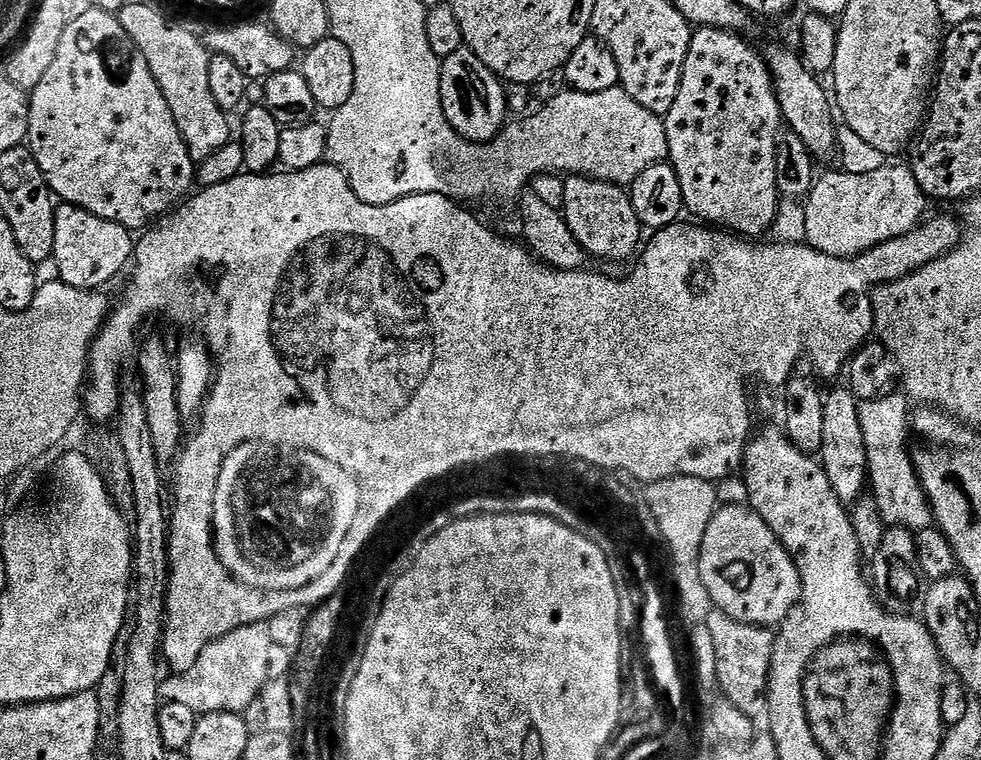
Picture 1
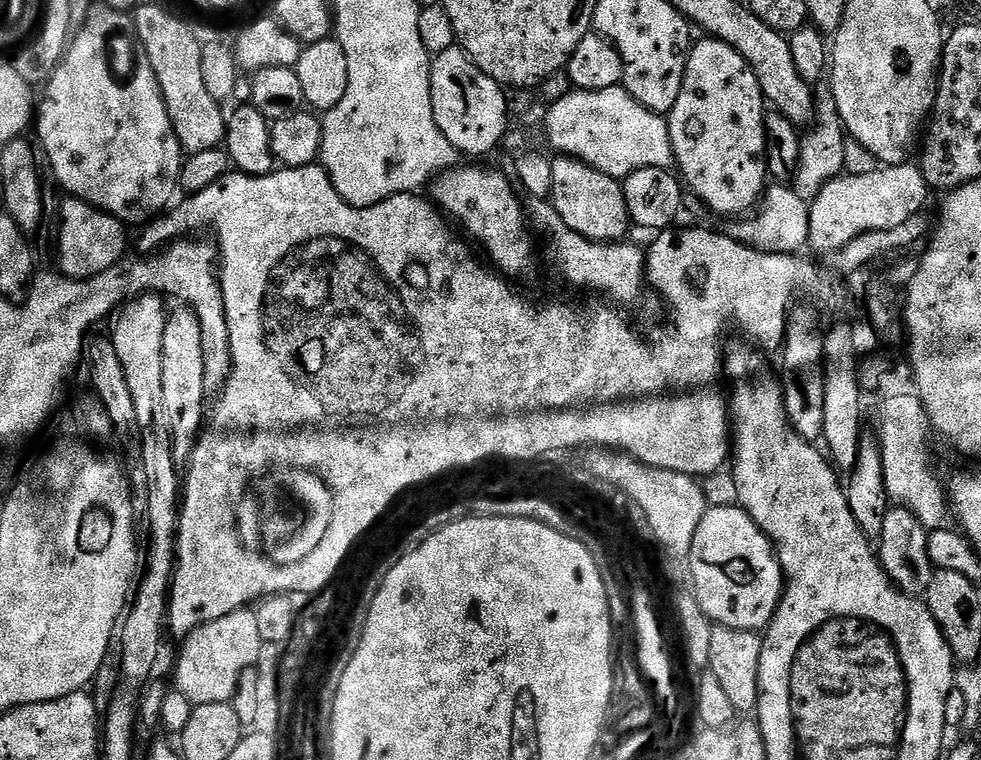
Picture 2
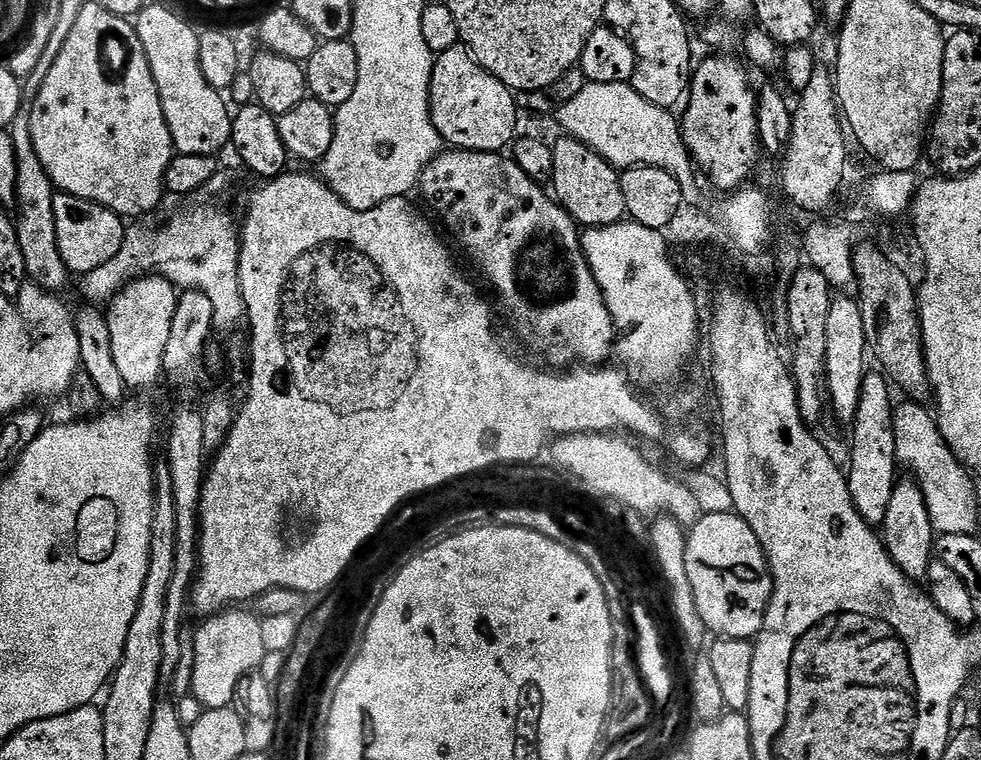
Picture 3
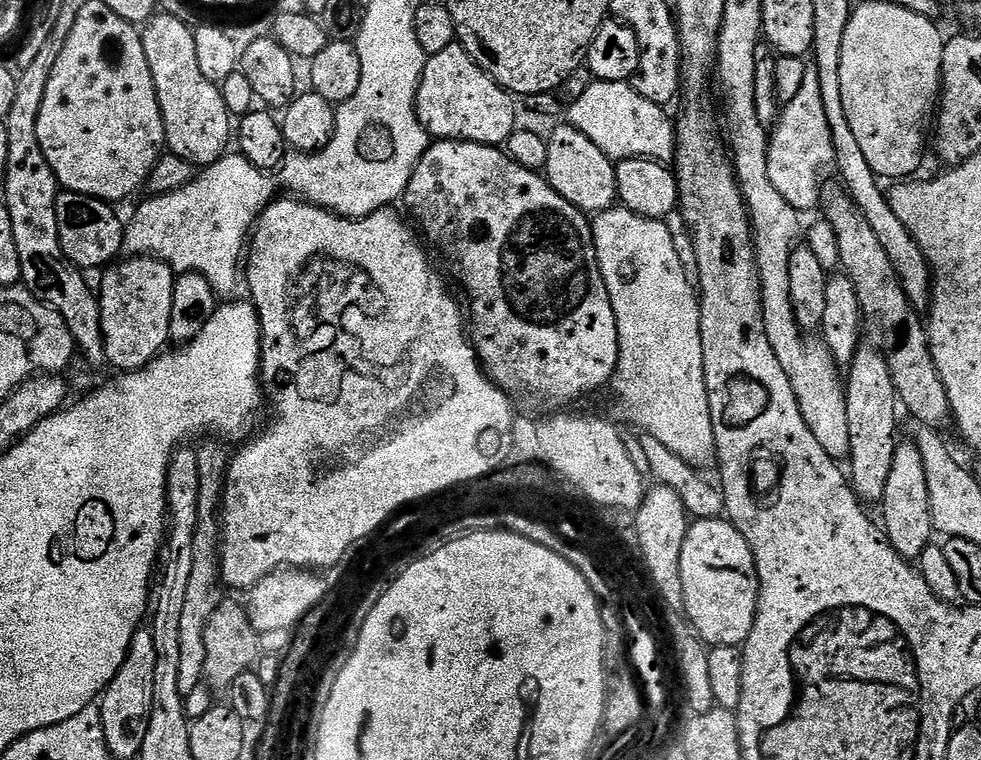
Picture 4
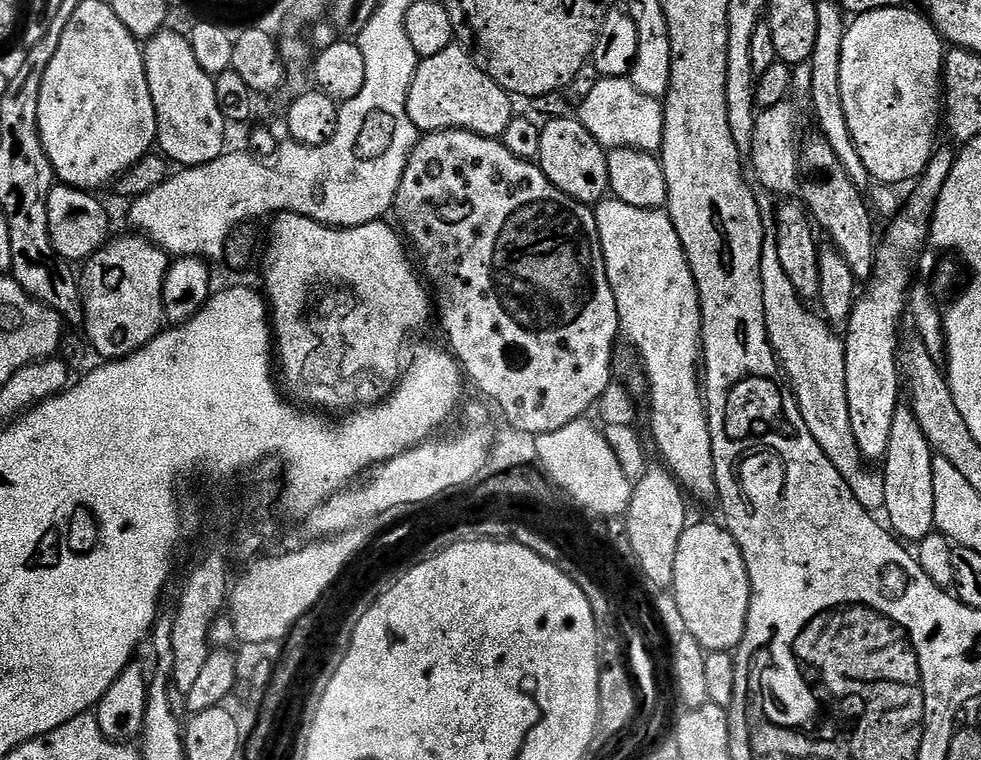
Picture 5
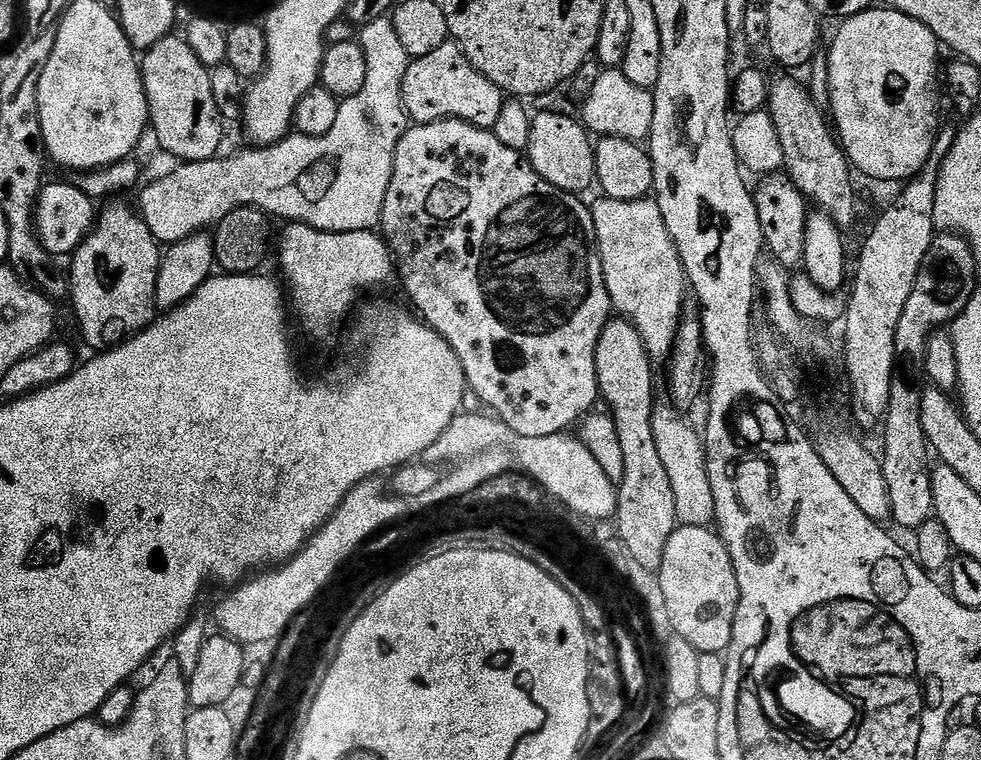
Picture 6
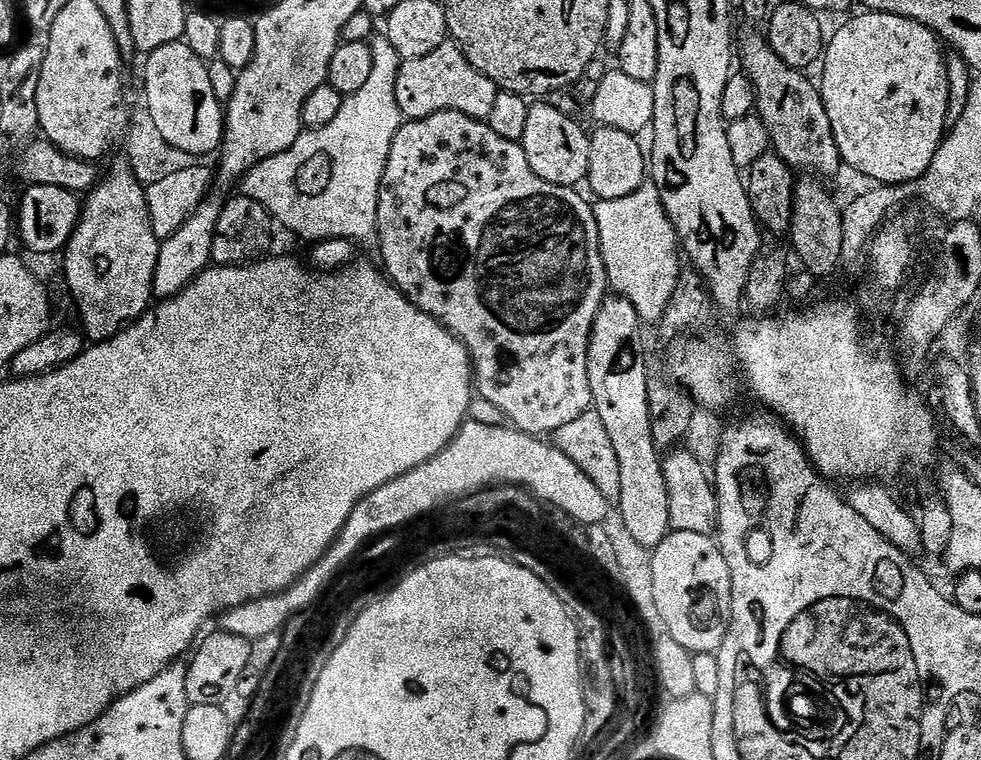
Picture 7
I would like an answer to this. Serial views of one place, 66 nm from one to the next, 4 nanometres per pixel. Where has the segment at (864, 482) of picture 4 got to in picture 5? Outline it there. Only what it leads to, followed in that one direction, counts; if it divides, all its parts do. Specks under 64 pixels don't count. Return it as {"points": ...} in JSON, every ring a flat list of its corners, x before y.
{"points":[[941,145,935,149,926,169,917,179,916,188,908,202,906,210,891,221,888,233,882,236,876,254,876,268,872,271,871,280,867,281,865,290,857,299,843,333,844,353,846,354,846,402,850,406,850,427,854,429,854,438,858,441,858,450,864,455,865,461,883,461,886,446,890,446,891,423,894,422,894,410,902,402,902,377,898,367,898,340,900,334,900,311,905,311,908,302,908,291,914,283,912,267,916,264,916,255,930,240,930,215,942,192,946,179,953,168,957,151,955,147]]}

